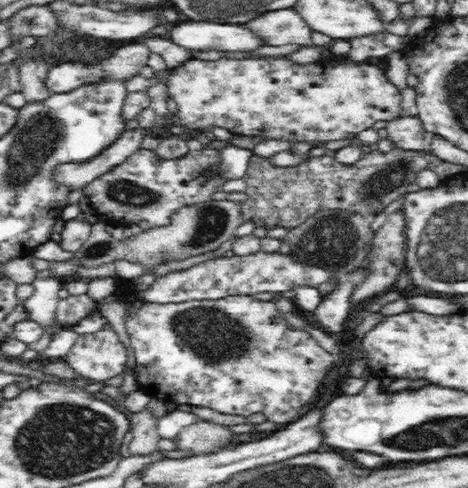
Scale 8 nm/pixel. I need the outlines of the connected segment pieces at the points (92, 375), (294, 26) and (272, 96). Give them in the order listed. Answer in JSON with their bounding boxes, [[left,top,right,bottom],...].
[[63,322,127,381],[246,9,314,47],[167,57,404,146]]

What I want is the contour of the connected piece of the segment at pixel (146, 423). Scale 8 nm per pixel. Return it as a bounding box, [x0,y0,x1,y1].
[124,408,160,457]

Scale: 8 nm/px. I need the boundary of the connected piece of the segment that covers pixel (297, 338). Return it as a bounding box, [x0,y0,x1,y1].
[124,295,339,427]

